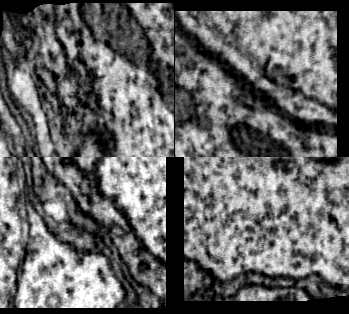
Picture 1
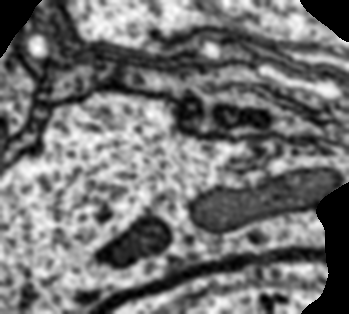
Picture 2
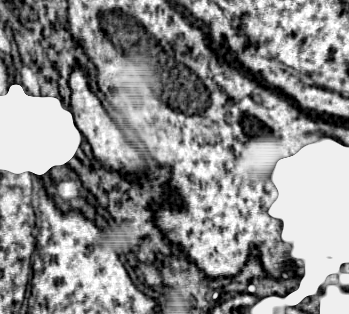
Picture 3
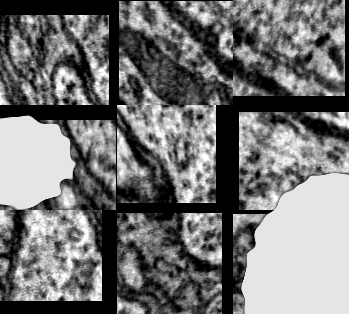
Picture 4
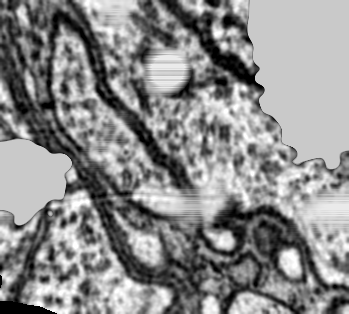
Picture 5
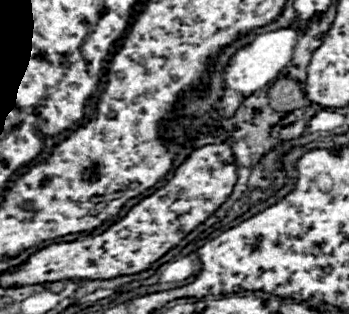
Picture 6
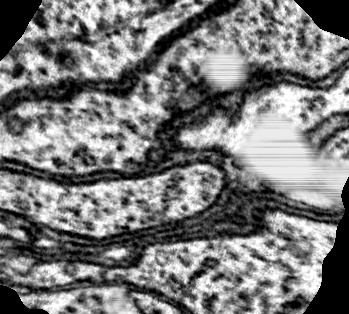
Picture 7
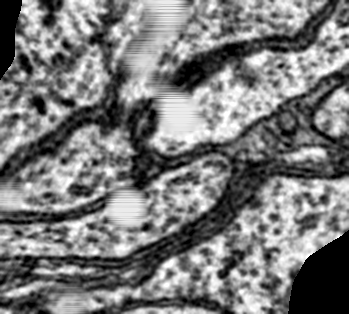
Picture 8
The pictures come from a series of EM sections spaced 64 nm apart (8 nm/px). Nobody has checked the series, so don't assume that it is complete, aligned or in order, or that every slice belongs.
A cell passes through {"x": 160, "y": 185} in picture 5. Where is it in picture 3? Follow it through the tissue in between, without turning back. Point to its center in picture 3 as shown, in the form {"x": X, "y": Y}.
{"x": 107, "y": 141}

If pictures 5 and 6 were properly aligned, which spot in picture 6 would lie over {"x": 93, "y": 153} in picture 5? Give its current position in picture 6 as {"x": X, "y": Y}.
{"x": 170, "y": 240}

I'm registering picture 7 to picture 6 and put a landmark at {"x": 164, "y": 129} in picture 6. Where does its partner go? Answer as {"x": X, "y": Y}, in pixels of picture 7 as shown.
{"x": 183, "y": 131}

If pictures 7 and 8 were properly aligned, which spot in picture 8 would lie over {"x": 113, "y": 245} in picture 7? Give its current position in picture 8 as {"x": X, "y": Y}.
{"x": 136, "y": 263}

